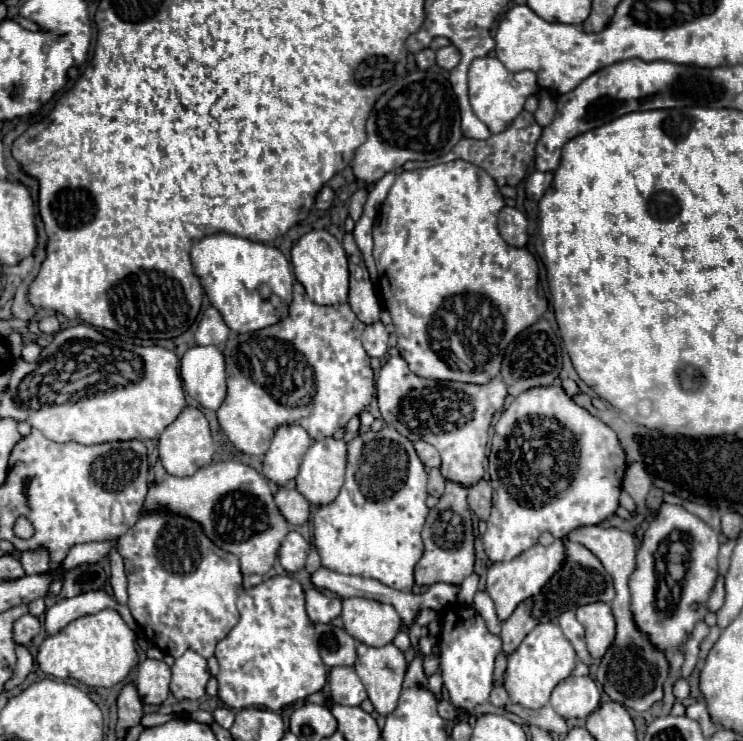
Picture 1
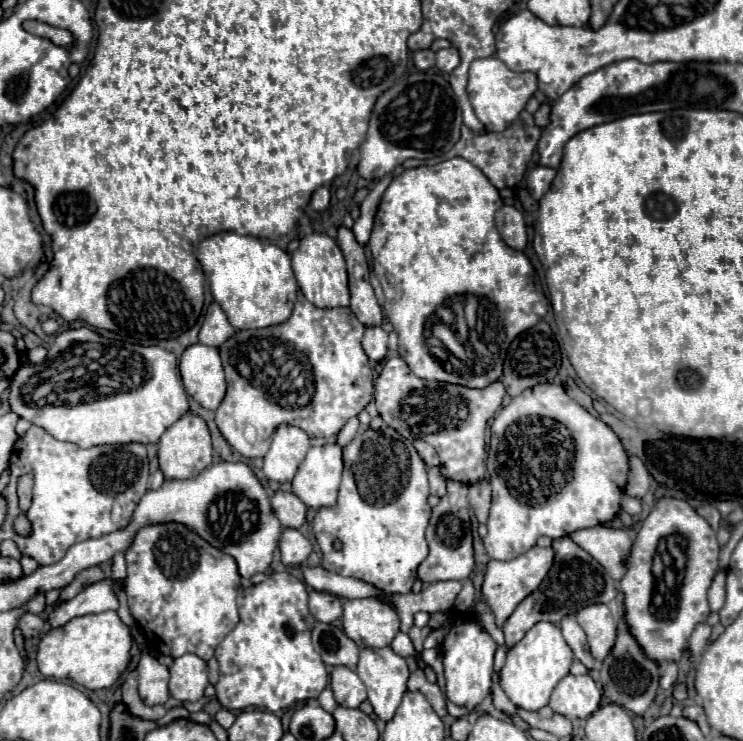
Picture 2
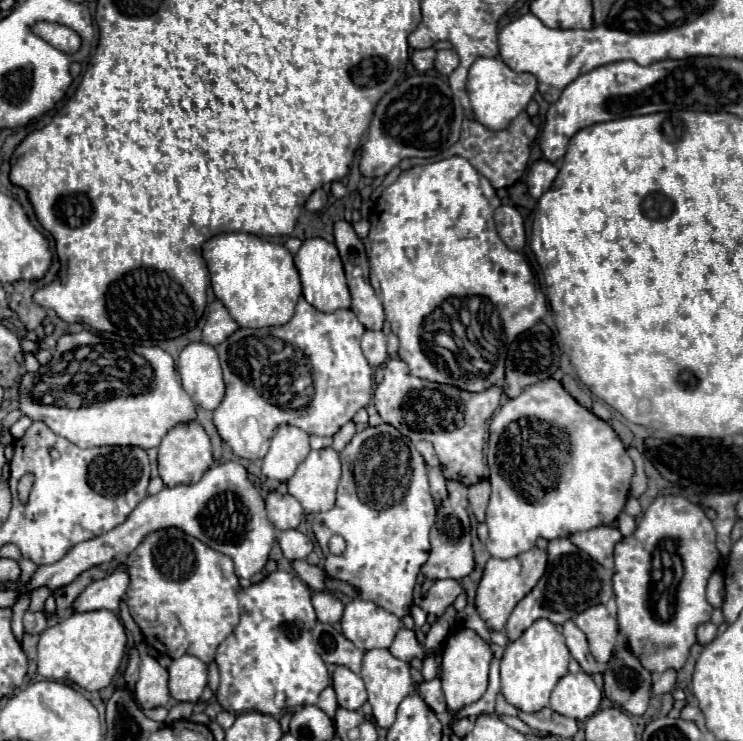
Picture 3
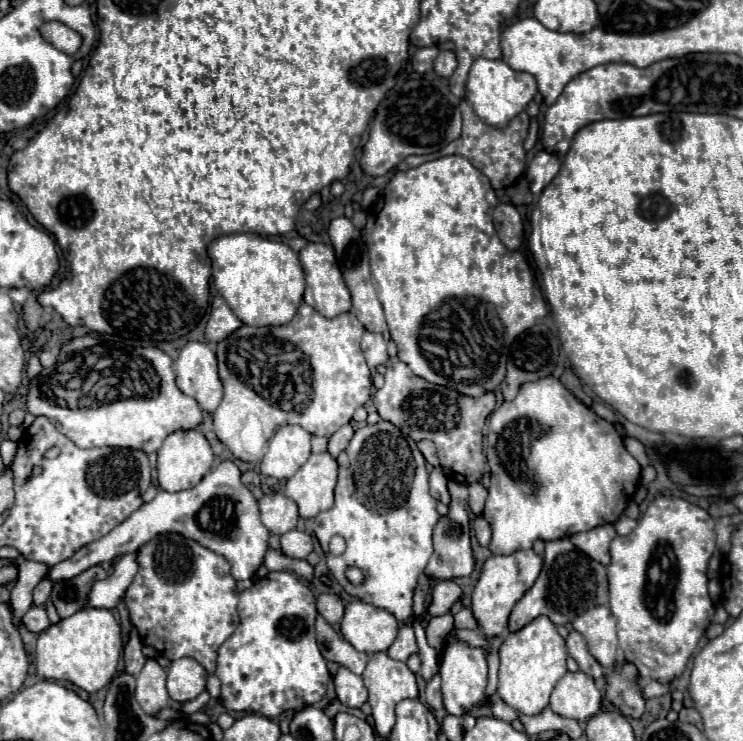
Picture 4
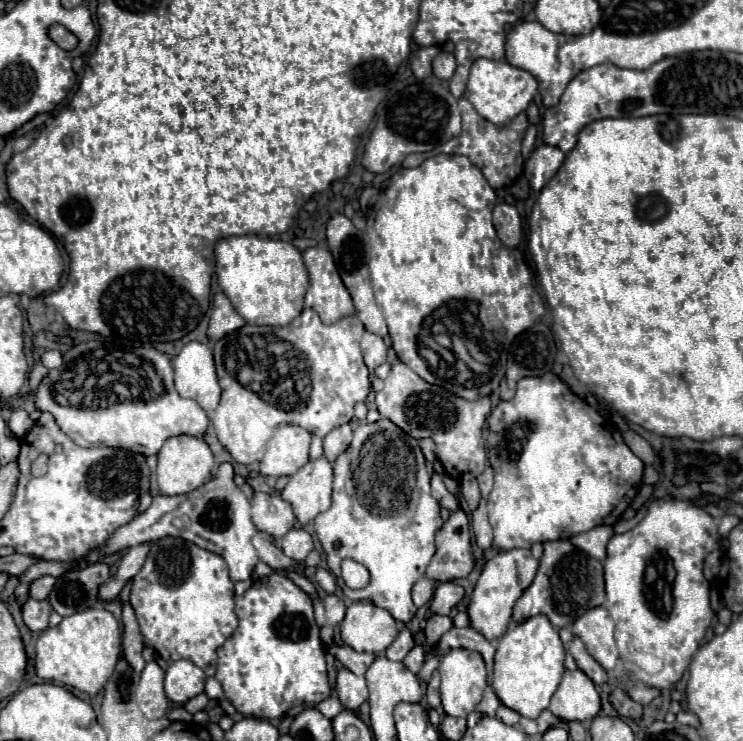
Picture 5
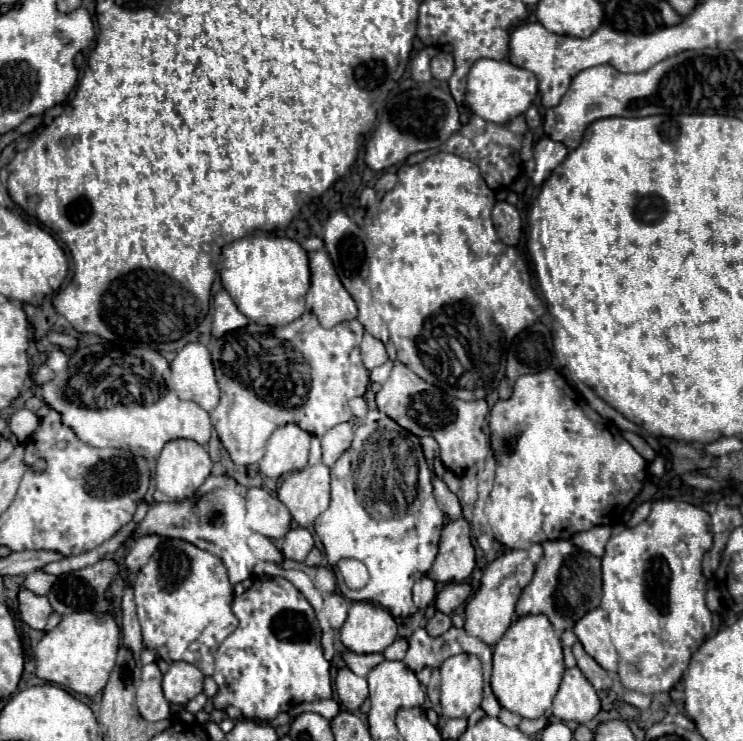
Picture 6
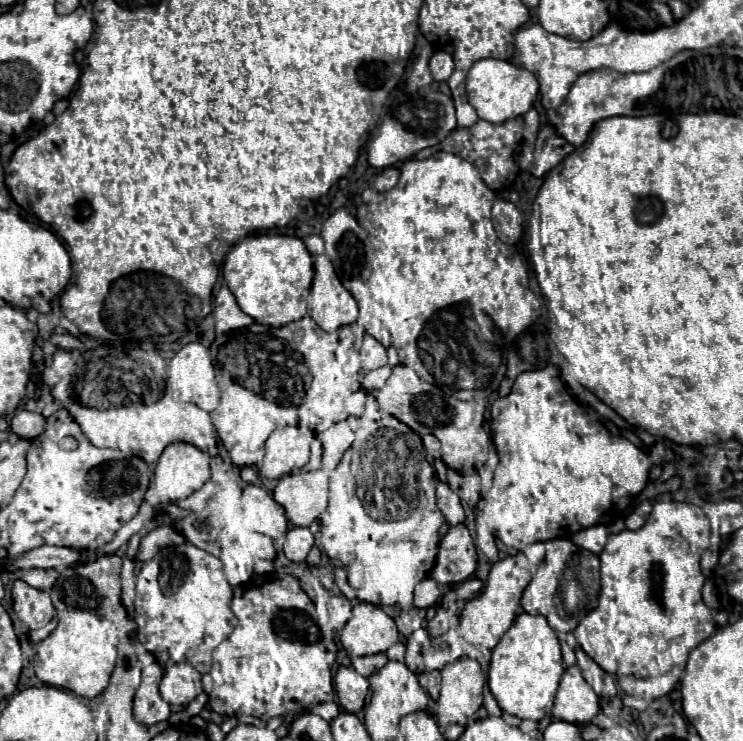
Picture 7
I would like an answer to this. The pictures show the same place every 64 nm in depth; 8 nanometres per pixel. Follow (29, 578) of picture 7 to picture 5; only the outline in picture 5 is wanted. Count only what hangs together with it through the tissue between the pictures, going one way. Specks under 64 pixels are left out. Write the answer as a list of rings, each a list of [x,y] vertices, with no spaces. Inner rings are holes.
[[[40,576],[40,578],[36,578],[36,580],[30,584],[30,596],[36,598],[36,600],[44,600],[44,598],[50,594],[54,582],[56,582],[54,576]]]

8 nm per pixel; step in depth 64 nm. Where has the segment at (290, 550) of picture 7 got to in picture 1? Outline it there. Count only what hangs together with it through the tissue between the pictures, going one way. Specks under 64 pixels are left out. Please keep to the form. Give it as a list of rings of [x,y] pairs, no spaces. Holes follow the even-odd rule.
[[[294,530],[288,532],[288,536],[284,538],[284,542],[282,542],[280,550],[278,550],[282,568],[284,568],[288,574],[304,568],[308,550],[310,550],[310,544],[302,538],[302,534],[298,534],[298,532],[294,532]]]

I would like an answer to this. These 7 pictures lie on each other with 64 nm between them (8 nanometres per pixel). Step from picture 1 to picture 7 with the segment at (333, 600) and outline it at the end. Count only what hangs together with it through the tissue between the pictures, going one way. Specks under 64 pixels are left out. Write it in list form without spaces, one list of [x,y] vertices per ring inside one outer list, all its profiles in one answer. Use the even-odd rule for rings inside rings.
[[[330,596],[328,602],[328,622],[330,626],[340,632],[344,628],[344,624],[348,622],[352,614],[352,604],[344,598],[344,596]]]

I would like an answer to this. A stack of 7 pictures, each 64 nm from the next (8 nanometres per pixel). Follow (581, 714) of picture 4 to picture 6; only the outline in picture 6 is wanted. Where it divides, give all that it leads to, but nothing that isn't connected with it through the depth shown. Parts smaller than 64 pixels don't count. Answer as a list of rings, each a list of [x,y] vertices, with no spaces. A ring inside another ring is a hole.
[[[578,668],[564,672],[558,694],[554,696],[552,714],[562,722],[584,724],[600,712],[600,700],[592,684]]]

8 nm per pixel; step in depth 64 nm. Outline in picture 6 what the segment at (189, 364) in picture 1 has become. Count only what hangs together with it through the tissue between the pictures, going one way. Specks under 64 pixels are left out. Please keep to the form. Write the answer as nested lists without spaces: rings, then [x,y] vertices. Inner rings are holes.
[[[200,342],[186,344],[170,364],[174,390],[180,400],[192,400],[206,412],[214,410],[220,400],[210,352]]]

